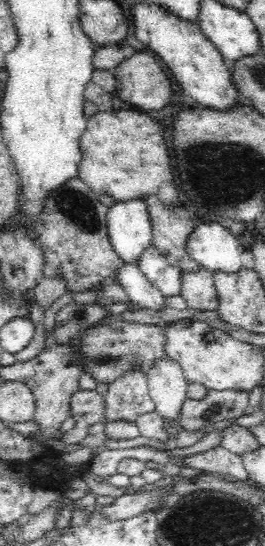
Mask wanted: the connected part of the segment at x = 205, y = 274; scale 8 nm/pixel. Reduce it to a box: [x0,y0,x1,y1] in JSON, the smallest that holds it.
[181,268,219,311]

